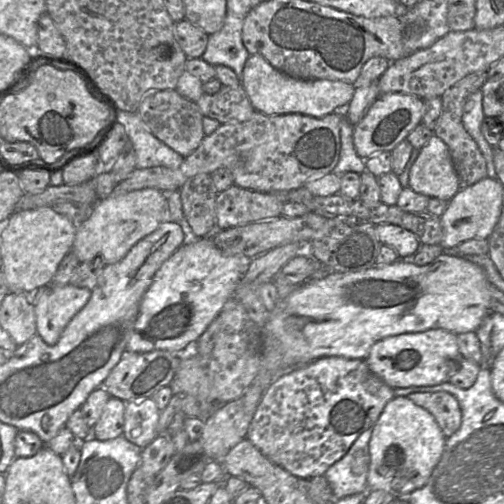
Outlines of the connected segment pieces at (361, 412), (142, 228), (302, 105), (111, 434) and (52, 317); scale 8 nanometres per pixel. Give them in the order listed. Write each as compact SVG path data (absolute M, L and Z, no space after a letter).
M343 357L320 358L293 369L289 373L277 378L268 386L248 426L246 439L249 440L272 463L282 467L293 476L312 478L324 475L331 465L341 459L348 452L351 445L362 432L374 426L386 404L395 396L393 388L387 385L381 378L370 370L365 359L347 359Z
M144 188L126 194L99 200L90 215L78 223L71 252L81 263L92 262L107 266L123 259L141 239L154 232L169 218L167 198L159 189Z
M250 54L242 72L241 84L253 108L266 115L298 113L323 117L344 110L351 101L355 85L340 80L297 79L274 68L262 55Z
M111 396L92 427L91 437L107 441L123 435L125 405L123 400Z
M49 284L36 290L31 296L36 332L46 344L54 345L67 324L86 305L91 291L71 284Z

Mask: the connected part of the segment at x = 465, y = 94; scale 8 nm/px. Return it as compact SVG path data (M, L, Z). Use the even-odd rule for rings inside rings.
M487 71L471 73L448 89L442 96L442 112L437 122L434 134L448 146L454 169L458 176L460 189L487 177L485 159L474 139L464 128L462 115L464 106L471 94L481 89L488 80Z

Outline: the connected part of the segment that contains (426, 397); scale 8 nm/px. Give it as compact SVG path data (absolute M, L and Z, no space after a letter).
M422 392L407 396L416 405L426 409L436 420L446 438L461 425L462 413L458 400L450 393Z

